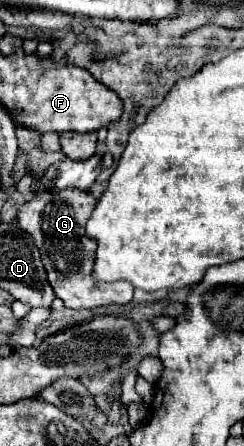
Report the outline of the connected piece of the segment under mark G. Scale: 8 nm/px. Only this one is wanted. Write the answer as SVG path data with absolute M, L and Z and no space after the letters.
M66 188L66 190L48 190L40 196L34 196L18 212L18 224L22 230L32 234L48 282L54 288L56 296L64 300L66 308L96 308L104 304L128 304L132 300L134 288L128 282L98 282L92 280L92 264L96 244L86 236L86 220L90 218L96 200L86 192Z

